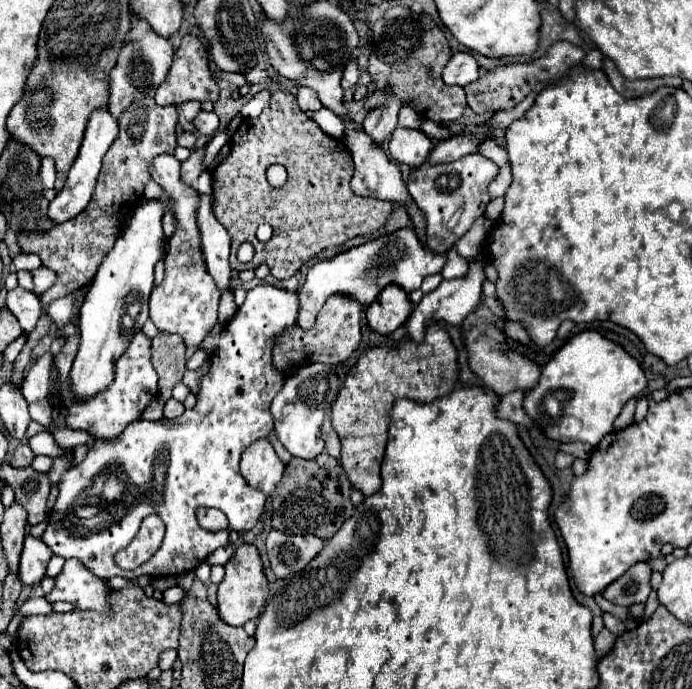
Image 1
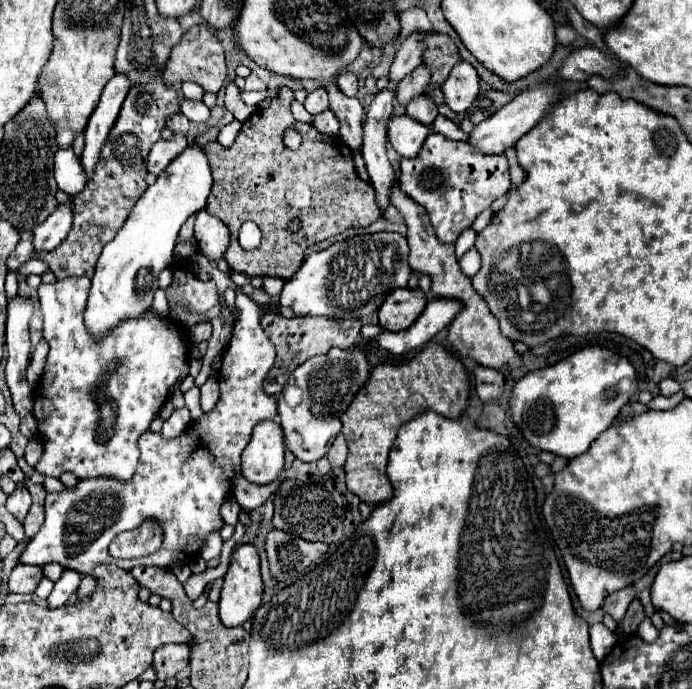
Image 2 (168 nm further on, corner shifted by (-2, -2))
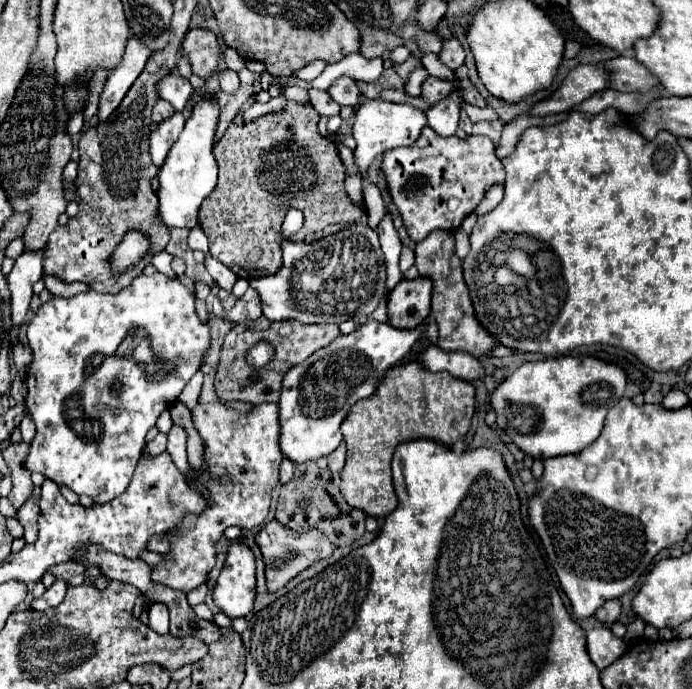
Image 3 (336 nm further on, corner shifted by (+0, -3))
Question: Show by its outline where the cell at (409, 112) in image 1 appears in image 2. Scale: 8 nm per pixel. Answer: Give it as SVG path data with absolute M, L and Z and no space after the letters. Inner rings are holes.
M421 94L421 96L413 98L407 104L407 116L415 118L417 122L423 122L425 126L429 126L435 120L435 116L437 116L437 106L435 106L435 102L429 96Z

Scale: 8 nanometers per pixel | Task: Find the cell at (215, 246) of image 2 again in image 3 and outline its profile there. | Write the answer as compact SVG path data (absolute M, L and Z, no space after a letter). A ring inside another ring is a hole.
M201 227L191 229L191 233L189 233L189 247L191 247L191 249L197 249L197 251L203 251L203 253L209 251L209 249L207 249L207 235L203 233Z

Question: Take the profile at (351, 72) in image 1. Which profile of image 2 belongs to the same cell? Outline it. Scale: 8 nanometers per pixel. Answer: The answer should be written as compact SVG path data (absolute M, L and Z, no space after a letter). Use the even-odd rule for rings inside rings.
M343 72L343 74L339 74L339 78L337 78L337 86L341 88L341 92L345 94L345 96L355 96L357 94L357 76L353 74L353 72Z

